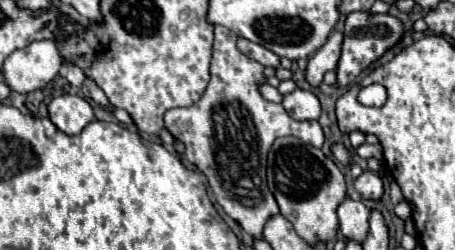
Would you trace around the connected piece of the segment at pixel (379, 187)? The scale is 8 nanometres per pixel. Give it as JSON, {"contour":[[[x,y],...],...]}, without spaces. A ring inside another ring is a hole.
{"contour":[[[369,170],[355,180],[355,190],[367,200],[379,202],[383,198],[383,182],[375,172],[369,172]]]}

